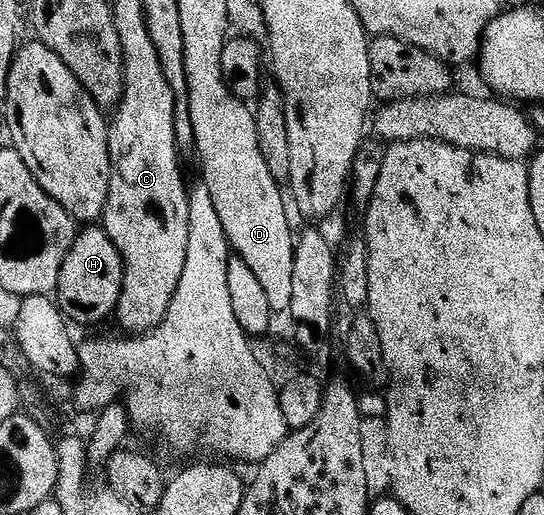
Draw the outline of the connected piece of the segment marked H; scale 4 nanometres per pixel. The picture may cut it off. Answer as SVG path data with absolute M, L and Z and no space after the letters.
M94 225L83 228L77 234L59 274L56 299L62 312L73 324L96 325L108 317L110 319L120 303L123 284L124 263L117 247L103 228Z

